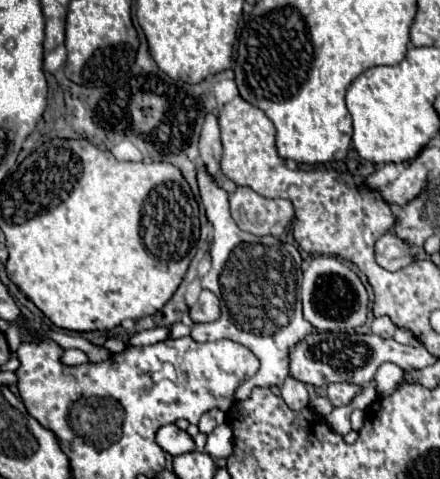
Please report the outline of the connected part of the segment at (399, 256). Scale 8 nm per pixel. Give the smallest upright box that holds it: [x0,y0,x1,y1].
[376,233,414,271]

